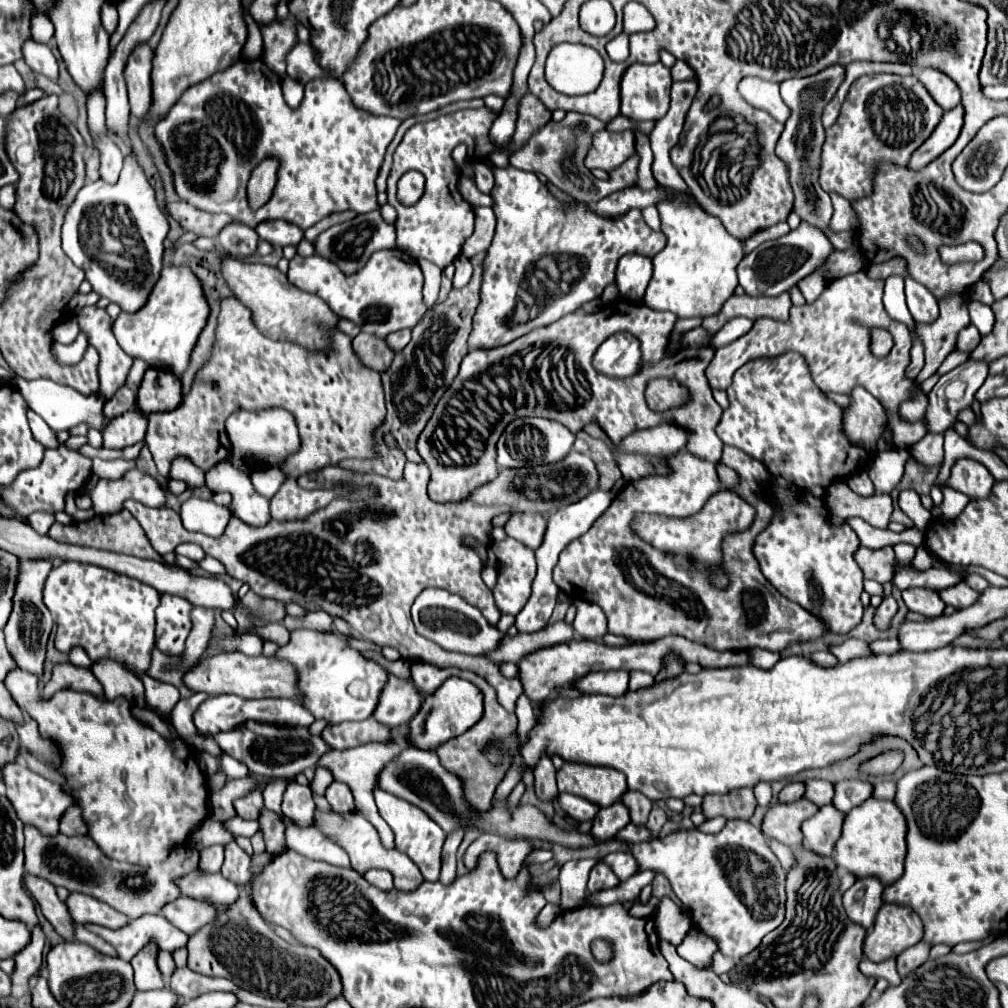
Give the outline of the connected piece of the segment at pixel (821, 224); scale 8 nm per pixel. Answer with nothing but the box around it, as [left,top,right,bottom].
[776,65,846,237]

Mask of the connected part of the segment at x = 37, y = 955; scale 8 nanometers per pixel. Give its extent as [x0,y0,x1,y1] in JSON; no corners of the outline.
[12,925,44,985]

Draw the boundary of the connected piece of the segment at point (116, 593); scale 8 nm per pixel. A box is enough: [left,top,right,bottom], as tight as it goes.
[44,561,160,675]

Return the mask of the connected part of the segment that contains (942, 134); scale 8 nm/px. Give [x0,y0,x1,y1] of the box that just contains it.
[908,105,964,169]

